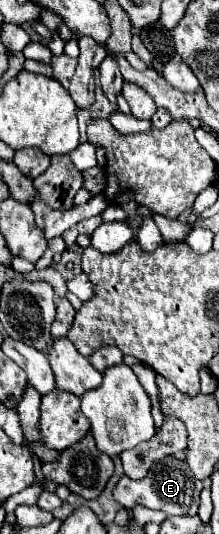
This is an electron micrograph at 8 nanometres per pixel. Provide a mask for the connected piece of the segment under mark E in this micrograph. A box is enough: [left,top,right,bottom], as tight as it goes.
[114,455,202,517]

